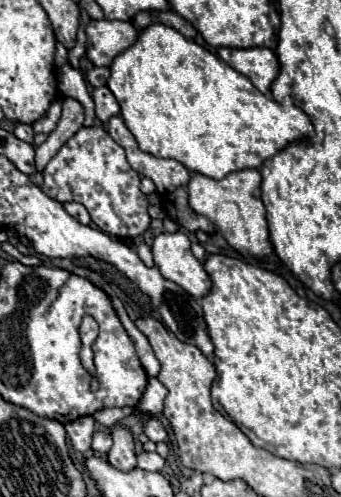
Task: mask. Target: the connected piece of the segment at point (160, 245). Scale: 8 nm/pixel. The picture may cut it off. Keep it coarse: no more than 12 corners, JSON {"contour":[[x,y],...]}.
{"contour":[[184,232],[156,236],[154,264],[198,300],[210,276]]}

